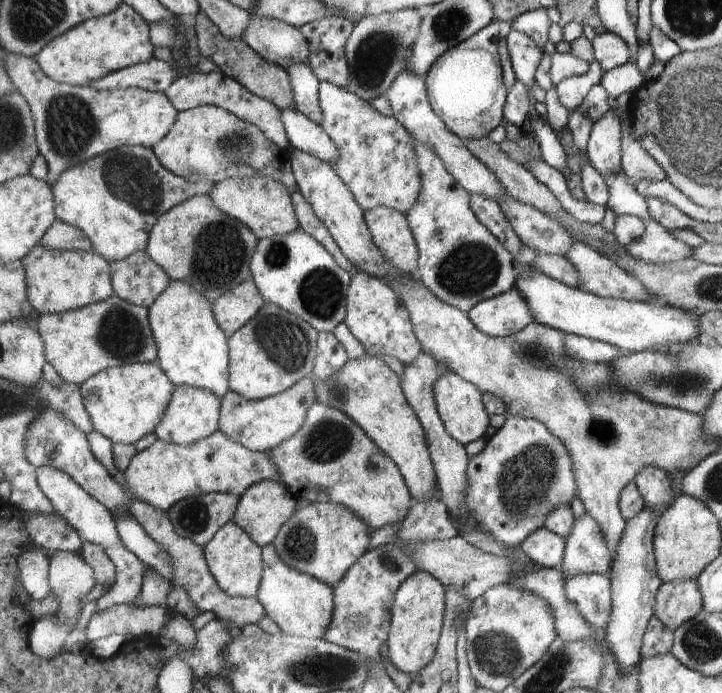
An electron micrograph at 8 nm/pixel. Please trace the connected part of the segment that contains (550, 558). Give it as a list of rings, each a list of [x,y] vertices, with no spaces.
[[[545,525],[529,533],[520,550],[541,567],[561,568],[566,553],[566,538]]]

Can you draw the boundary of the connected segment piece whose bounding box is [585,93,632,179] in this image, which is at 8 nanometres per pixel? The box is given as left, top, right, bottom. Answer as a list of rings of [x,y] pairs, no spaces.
[[[621,93],[615,97],[615,108],[607,109],[603,116],[600,116],[593,124],[586,142],[585,153],[588,156],[588,163],[606,179],[608,176],[615,176],[620,172],[620,132],[624,120],[622,115],[629,112],[631,93]]]

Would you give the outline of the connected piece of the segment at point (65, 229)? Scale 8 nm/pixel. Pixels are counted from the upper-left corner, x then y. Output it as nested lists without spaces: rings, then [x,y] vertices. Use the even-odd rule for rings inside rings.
[[[55,221],[54,225],[45,233],[39,245],[51,250],[93,250],[92,242],[87,235],[76,226],[66,221]]]

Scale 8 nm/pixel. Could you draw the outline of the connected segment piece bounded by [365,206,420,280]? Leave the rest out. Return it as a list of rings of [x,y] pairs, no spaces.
[[[378,206],[366,210],[365,216],[374,242],[383,256],[395,267],[402,269],[403,273],[419,280],[418,242],[415,242],[407,215],[388,206]]]

